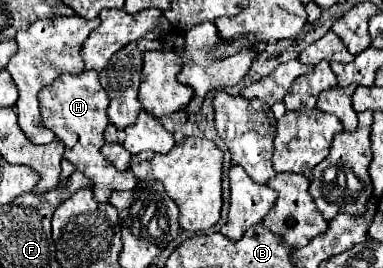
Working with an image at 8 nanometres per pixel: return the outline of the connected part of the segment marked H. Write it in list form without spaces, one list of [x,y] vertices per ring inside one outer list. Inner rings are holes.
[[[85,70],[81,74],[63,74],[53,84],[45,86],[39,92],[43,124],[55,132],[55,136],[65,144],[63,158],[69,160],[79,172],[83,172],[91,180],[91,190],[97,202],[109,202],[111,192],[115,190],[131,190],[137,186],[137,178],[131,170],[119,172],[103,154],[101,146],[105,144],[103,132],[109,124],[107,106],[109,98],[99,84],[95,70]]]

